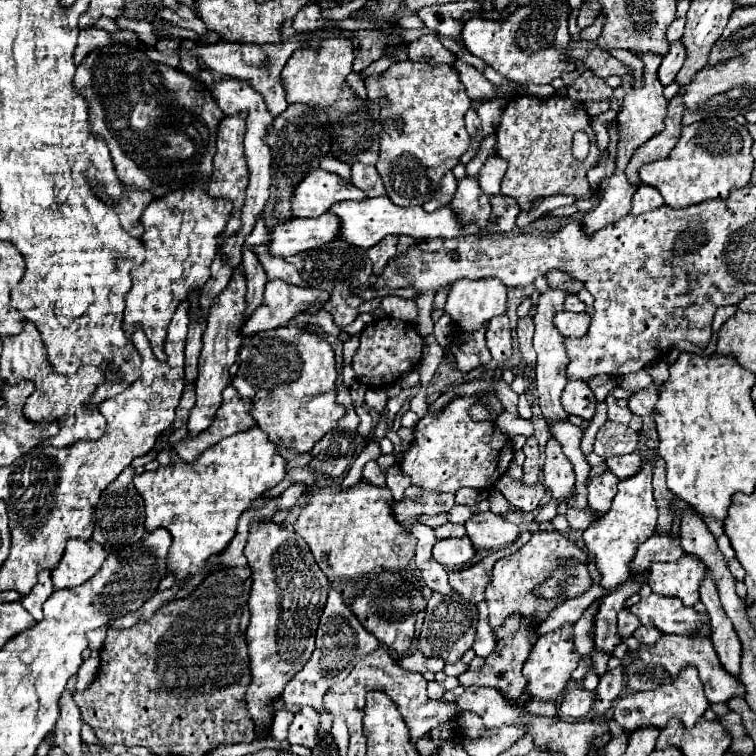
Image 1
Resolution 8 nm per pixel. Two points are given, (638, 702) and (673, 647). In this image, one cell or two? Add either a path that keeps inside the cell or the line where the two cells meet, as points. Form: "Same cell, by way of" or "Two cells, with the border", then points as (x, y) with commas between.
Two cells, with the border (633, 692), (653, 690), (661, 687), (661, 685), (671, 684), (685, 667), (691, 666), (698, 671), (706, 698)

